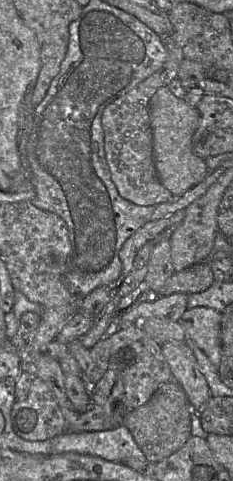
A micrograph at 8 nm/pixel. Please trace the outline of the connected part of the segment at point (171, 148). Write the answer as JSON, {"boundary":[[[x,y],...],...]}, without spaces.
{"boundary":[[[160,87],[149,105],[153,132],[153,159],[160,182],[173,196],[179,196],[198,184],[208,172],[204,159],[193,151],[193,134],[199,125],[200,114],[167,87]]]}

